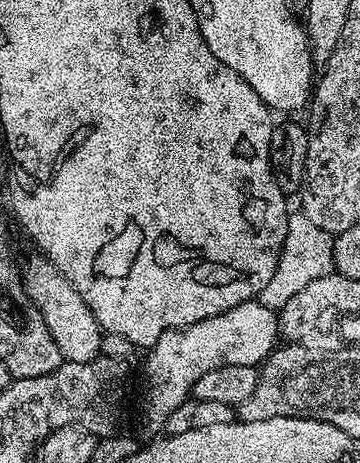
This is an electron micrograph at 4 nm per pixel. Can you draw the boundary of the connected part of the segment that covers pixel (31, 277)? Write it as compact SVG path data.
M41 254L27 261L21 268L22 285L31 303L38 308L52 341L56 341L56 349L60 349L63 360L68 363L91 363L99 358L102 350L102 326L96 321L94 311L80 297L80 293L70 282L57 271L49 259Z

